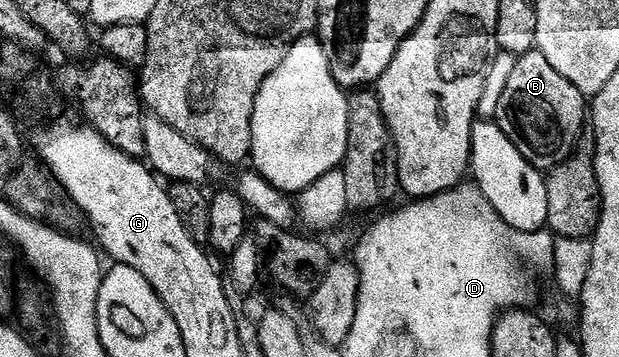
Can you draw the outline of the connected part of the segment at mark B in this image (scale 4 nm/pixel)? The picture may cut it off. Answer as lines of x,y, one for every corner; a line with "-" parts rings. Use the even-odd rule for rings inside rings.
531,51
517,58
514,73
510,73
510,81
506,81
502,101
498,101
494,122
514,141
526,161
547,173
576,150
580,132
586,127
586,96
574,89
541,51

